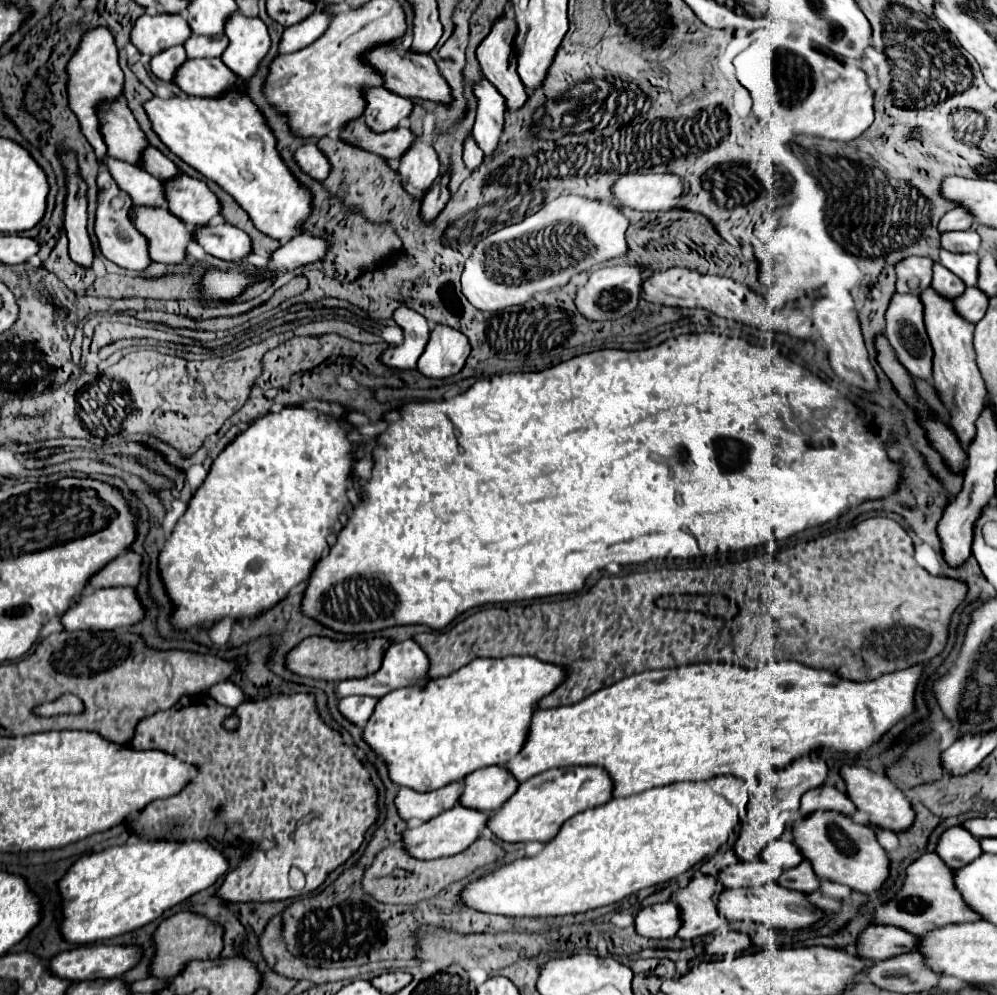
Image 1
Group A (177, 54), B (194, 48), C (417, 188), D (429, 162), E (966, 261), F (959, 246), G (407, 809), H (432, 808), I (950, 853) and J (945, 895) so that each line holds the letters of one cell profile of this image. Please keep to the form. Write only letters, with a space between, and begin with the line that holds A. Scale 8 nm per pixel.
A
B
C D
E
F
G H
I
J

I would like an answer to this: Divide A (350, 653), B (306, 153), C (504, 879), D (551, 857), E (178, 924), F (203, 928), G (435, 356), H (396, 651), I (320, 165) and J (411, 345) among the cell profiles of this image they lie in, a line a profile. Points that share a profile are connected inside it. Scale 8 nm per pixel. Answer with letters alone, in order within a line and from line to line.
A
B I
C D
E F
G
H
J

